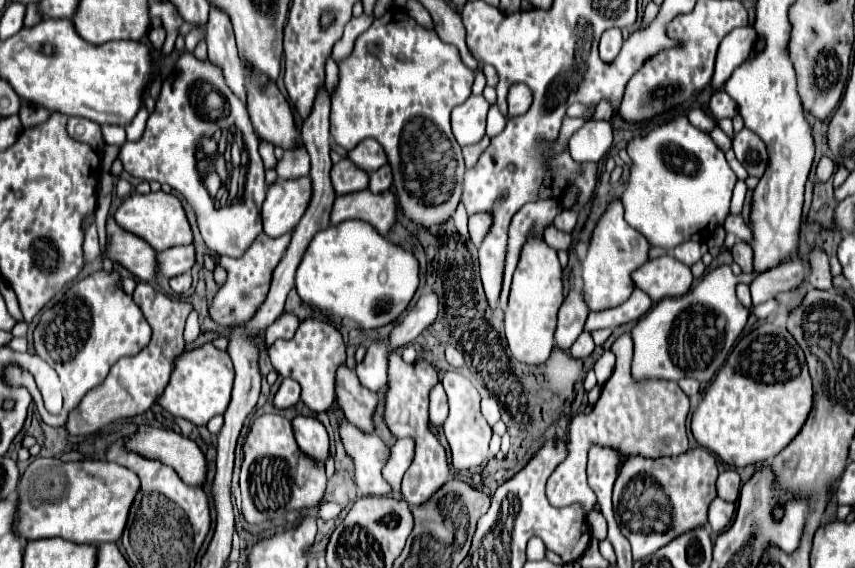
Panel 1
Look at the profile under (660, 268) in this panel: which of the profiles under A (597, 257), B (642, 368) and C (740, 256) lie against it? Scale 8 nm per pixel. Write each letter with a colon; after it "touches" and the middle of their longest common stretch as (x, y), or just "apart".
A: touches (633, 271)
B: touches (674, 296)
C: apart

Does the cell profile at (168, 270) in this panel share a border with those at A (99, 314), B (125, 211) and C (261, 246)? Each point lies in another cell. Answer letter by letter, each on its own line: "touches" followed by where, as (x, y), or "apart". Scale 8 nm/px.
A: apart
B: touches (174, 246)
C: apart

